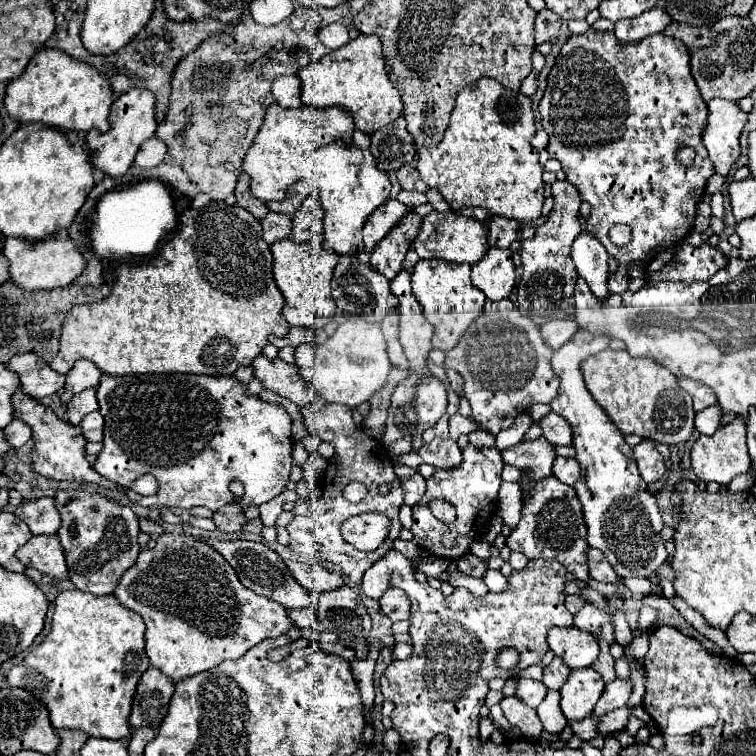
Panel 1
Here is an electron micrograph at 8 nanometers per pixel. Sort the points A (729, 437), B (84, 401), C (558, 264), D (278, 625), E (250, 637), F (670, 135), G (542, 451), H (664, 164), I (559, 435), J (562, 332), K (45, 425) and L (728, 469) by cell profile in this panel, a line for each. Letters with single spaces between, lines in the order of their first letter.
A L
B
C
D E
F H
G
I
J
K

